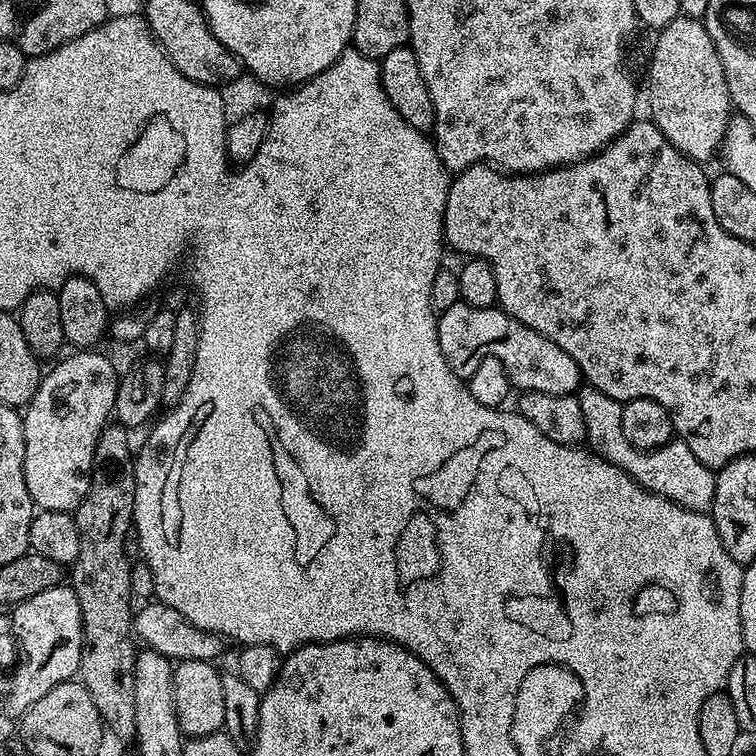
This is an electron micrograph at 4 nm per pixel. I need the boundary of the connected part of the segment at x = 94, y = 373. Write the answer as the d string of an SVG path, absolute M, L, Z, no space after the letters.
M76 350L71 354L73 356L66 357L61 364L54 365L52 372L43 373L34 398L22 412L26 490L30 490L33 505L41 512L58 510L75 513L79 508L92 481L92 463L98 438L114 416L112 407L116 401L118 383L118 371L116 372L115 366L100 353L100 350Z

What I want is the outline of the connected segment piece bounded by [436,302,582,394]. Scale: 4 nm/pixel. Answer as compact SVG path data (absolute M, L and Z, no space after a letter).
M459 302L439 313L436 329L442 354L456 376L466 378L474 374L482 358L493 356L503 362L513 389L520 392L573 394L581 387L580 367L562 346L530 330L530 326L518 322L518 318L499 306L479 308Z

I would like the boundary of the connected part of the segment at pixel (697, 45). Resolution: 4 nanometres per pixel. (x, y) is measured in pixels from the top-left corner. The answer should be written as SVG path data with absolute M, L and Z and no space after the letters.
M683 14L659 29L655 36L656 45L648 64L647 115L682 155L705 162L721 151L724 131L733 111L718 50L703 19Z

